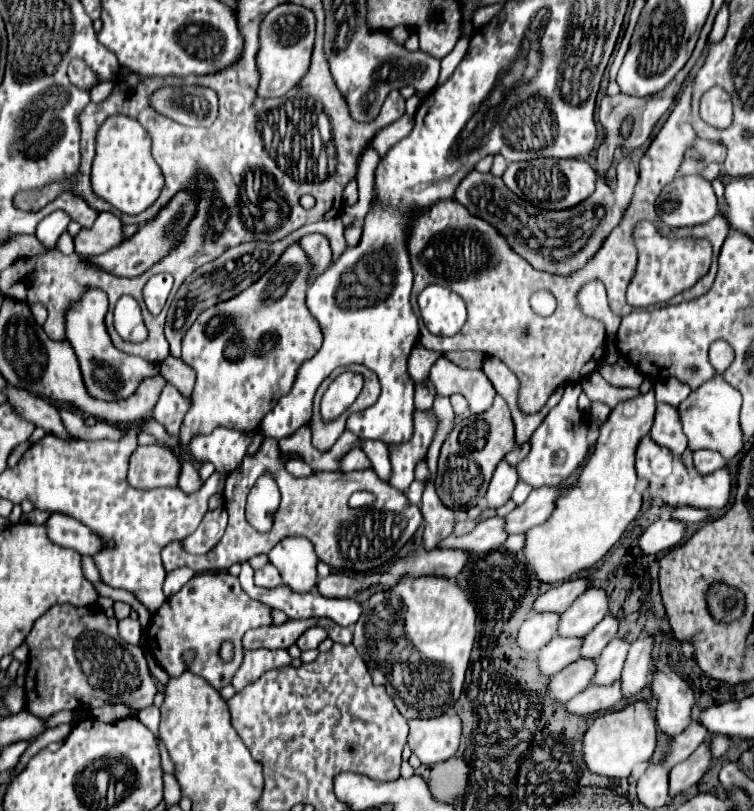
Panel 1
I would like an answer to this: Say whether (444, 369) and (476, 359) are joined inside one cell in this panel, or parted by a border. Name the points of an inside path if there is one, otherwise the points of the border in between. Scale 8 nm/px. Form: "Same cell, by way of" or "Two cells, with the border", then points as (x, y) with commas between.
Two cells, with the border (442, 354), (444, 358), (447, 358), (460, 368), (468, 370), (482, 369)

